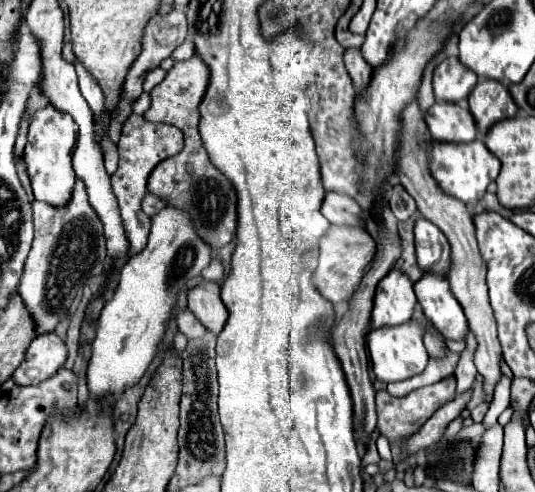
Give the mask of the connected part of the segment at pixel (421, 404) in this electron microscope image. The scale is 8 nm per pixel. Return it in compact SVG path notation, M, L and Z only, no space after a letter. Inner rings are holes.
M451 379L451 383L433 383L433 385L427 385L427 387L421 387L421 389L415 389L411 391L409 395L401 397L401 399L393 399L389 393L385 391L379 391L377 393L377 427L383 435L389 437L389 441L395 441L395 439L401 439L401 437L407 437L407 435L413 435L415 431L419 431L419 427L441 407L445 405L447 401L451 401L455 395L455 379Z

